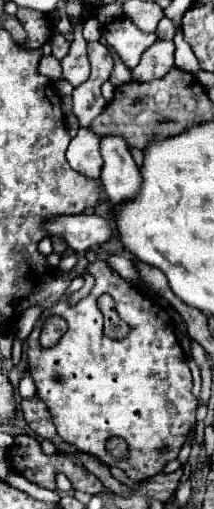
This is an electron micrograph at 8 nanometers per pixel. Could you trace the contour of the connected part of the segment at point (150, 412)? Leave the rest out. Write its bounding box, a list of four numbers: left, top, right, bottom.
[28,258,198,482]

